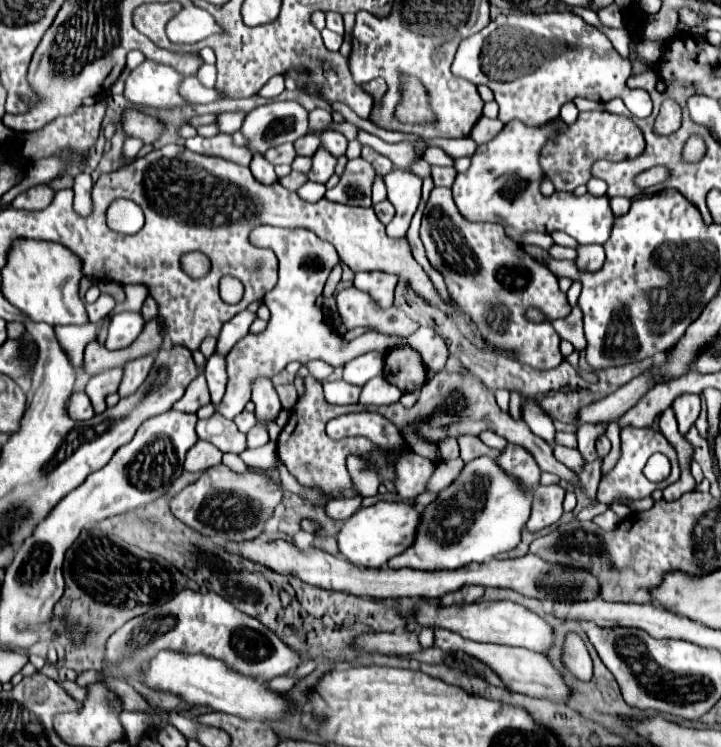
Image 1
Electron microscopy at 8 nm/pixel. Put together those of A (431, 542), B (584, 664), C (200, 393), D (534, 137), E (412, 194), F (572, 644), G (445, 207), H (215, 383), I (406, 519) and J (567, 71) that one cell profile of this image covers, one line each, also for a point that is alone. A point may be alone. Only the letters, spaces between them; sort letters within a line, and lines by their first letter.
A
B F
C
D
E
G
H
I
J

